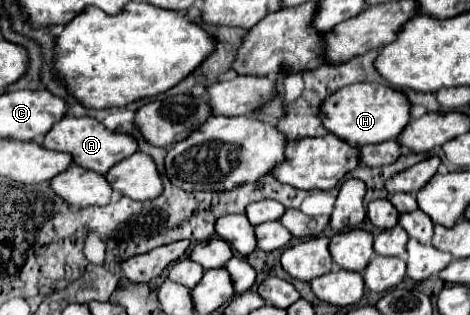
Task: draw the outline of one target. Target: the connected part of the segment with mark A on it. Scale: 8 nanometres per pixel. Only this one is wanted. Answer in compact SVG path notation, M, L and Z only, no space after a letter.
M65 117L65 119L61 119L59 123L55 123L51 127L51 131L41 141L41 147L69 153L73 157L75 165L105 175L113 165L117 165L117 161L121 161L121 159L125 159L125 157L129 157L129 155L133 155L137 151L137 141L131 135L107 131L103 127L103 123L99 123L93 117L81 117L81 119L77 119L77 117Z

